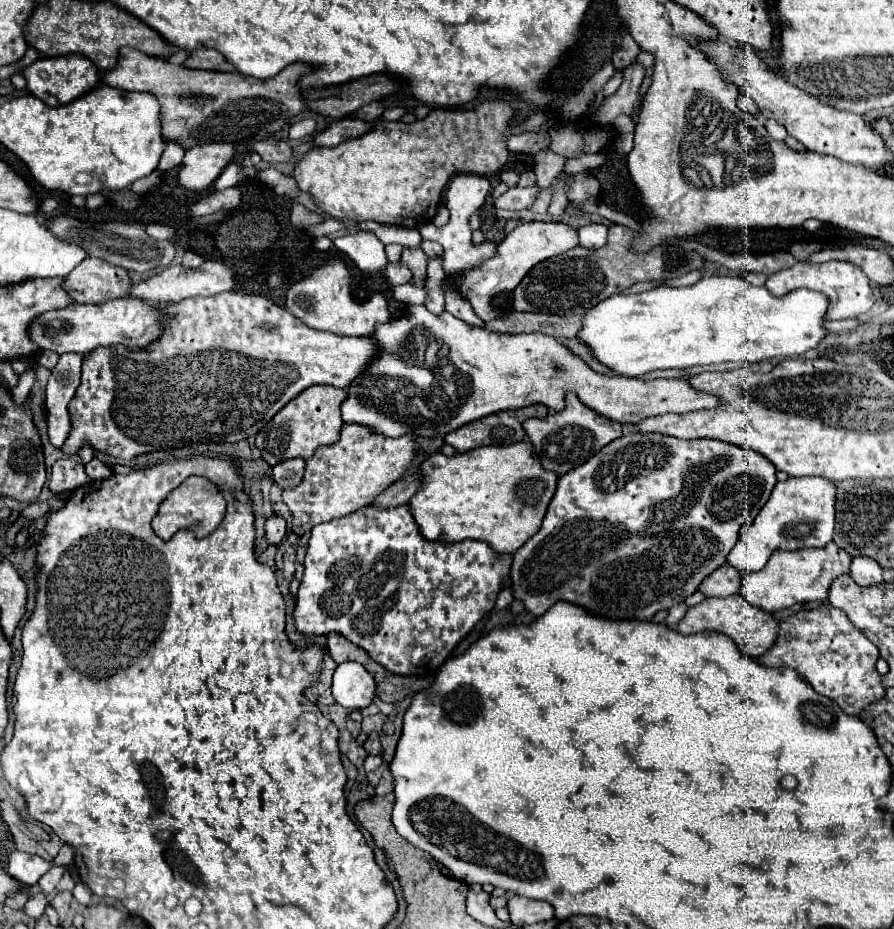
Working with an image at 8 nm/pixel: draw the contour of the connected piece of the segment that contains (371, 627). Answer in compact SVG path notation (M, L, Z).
M371 504L359 512L353 512L347 518L325 522L311 530L309 548L307 548L307 556L305 556L305 572L303 572L303 580L299 584L299 594L295 598L295 612L293 612L295 624L297 624L297 630L301 630L305 634L329 634L331 630L343 634L347 640L351 640L353 644L363 648L375 662L385 666L391 674L435 676L435 672L451 656L455 646L493 608L497 594L503 588L503 582L511 576L511 560L513 560L511 554L497 554L485 542L479 542L479 540L463 540L457 544L449 544L449 542L431 542L431 540L423 538L423 534L419 532L419 526L415 524L415 518L409 510L409 504L401 504L395 508L379 508L379 506Z

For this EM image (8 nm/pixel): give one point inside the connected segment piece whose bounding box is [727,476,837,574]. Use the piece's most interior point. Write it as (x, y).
(801, 511)

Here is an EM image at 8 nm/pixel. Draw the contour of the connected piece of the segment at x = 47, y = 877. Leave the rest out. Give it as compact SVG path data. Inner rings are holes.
M70 865L67 867L53 866L47 873L45 873L41 877L41 879L38 882L41 889L43 890L42 892L50 893L51 891L53 891L63 874L65 873L65 871L71 872L73 870L75 870L74 865Z

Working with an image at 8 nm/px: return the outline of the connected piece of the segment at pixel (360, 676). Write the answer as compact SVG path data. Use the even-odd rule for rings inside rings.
M343 662L333 674L333 698L351 710L365 708L375 696L373 676L359 662Z

